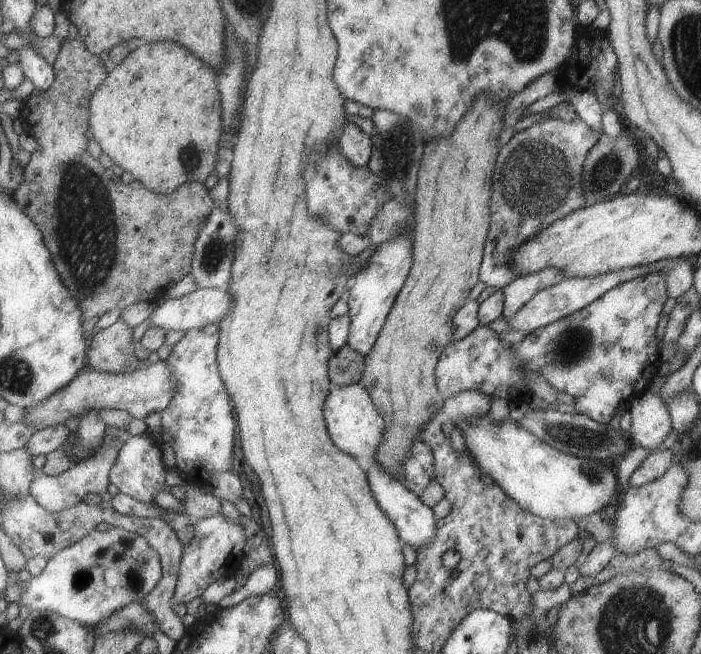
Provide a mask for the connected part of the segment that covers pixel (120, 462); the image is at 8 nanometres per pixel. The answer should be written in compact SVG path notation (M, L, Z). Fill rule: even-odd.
M151 432L142 435L126 435L119 448L118 458L110 471L110 482L116 485L121 493L127 494L140 502L153 502L156 494L164 488L164 478L168 467L162 461L162 450Z

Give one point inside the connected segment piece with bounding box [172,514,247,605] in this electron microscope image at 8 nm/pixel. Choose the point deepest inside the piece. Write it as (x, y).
(216, 551)

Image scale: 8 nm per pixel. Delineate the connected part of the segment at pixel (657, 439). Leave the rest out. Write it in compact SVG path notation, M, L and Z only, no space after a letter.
M647 389L641 396L635 395L627 406L631 412L630 441L643 450L656 450L673 428L667 404Z

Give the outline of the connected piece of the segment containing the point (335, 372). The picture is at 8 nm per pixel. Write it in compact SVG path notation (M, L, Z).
M348 345L334 351L328 360L329 379L333 386L360 383L365 371L365 357Z

